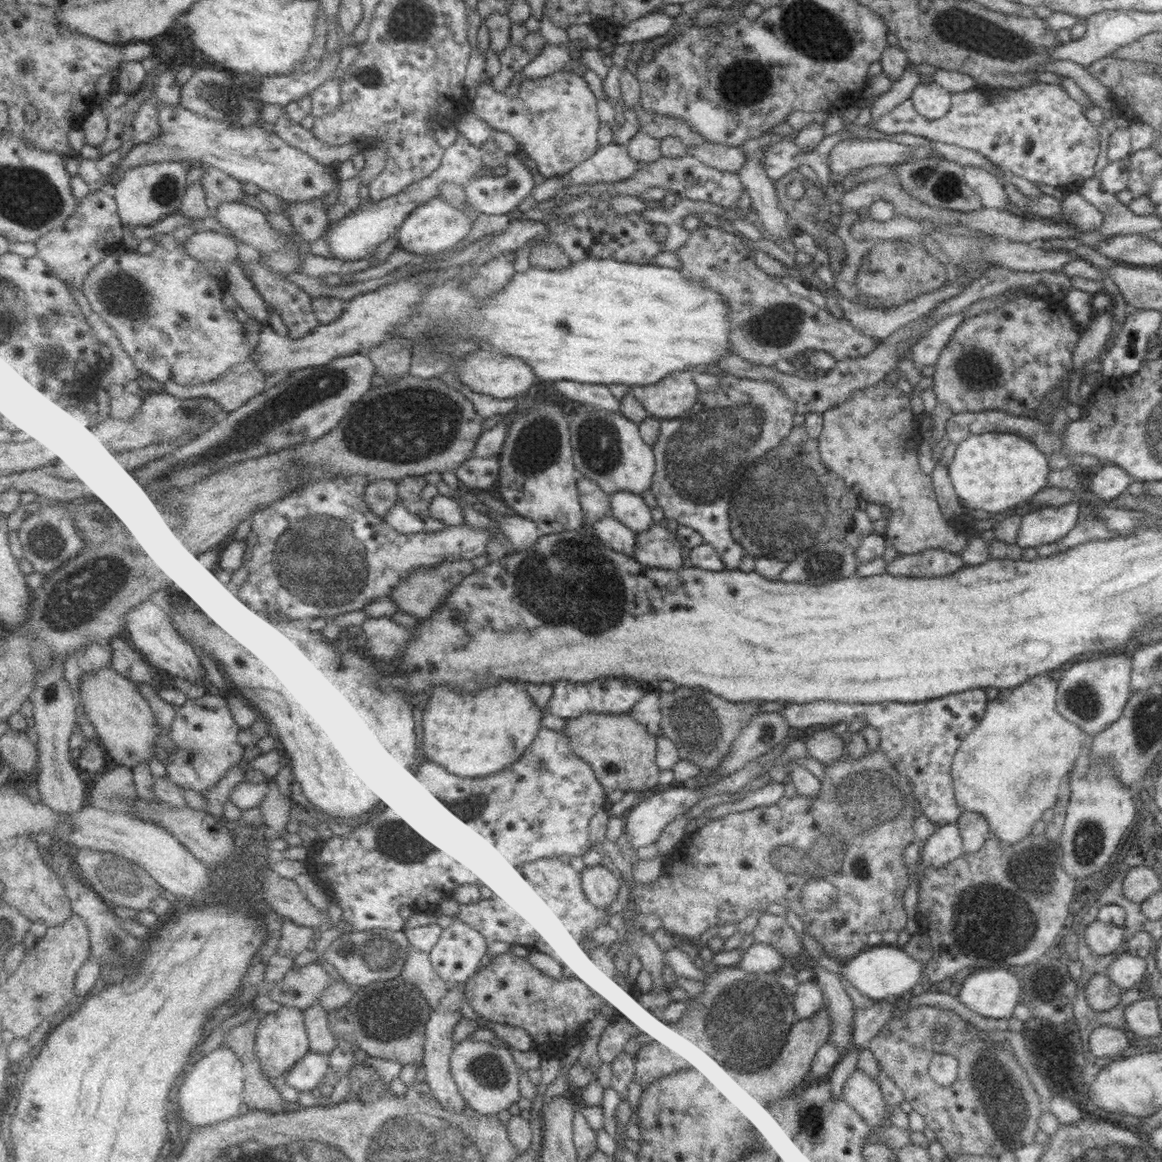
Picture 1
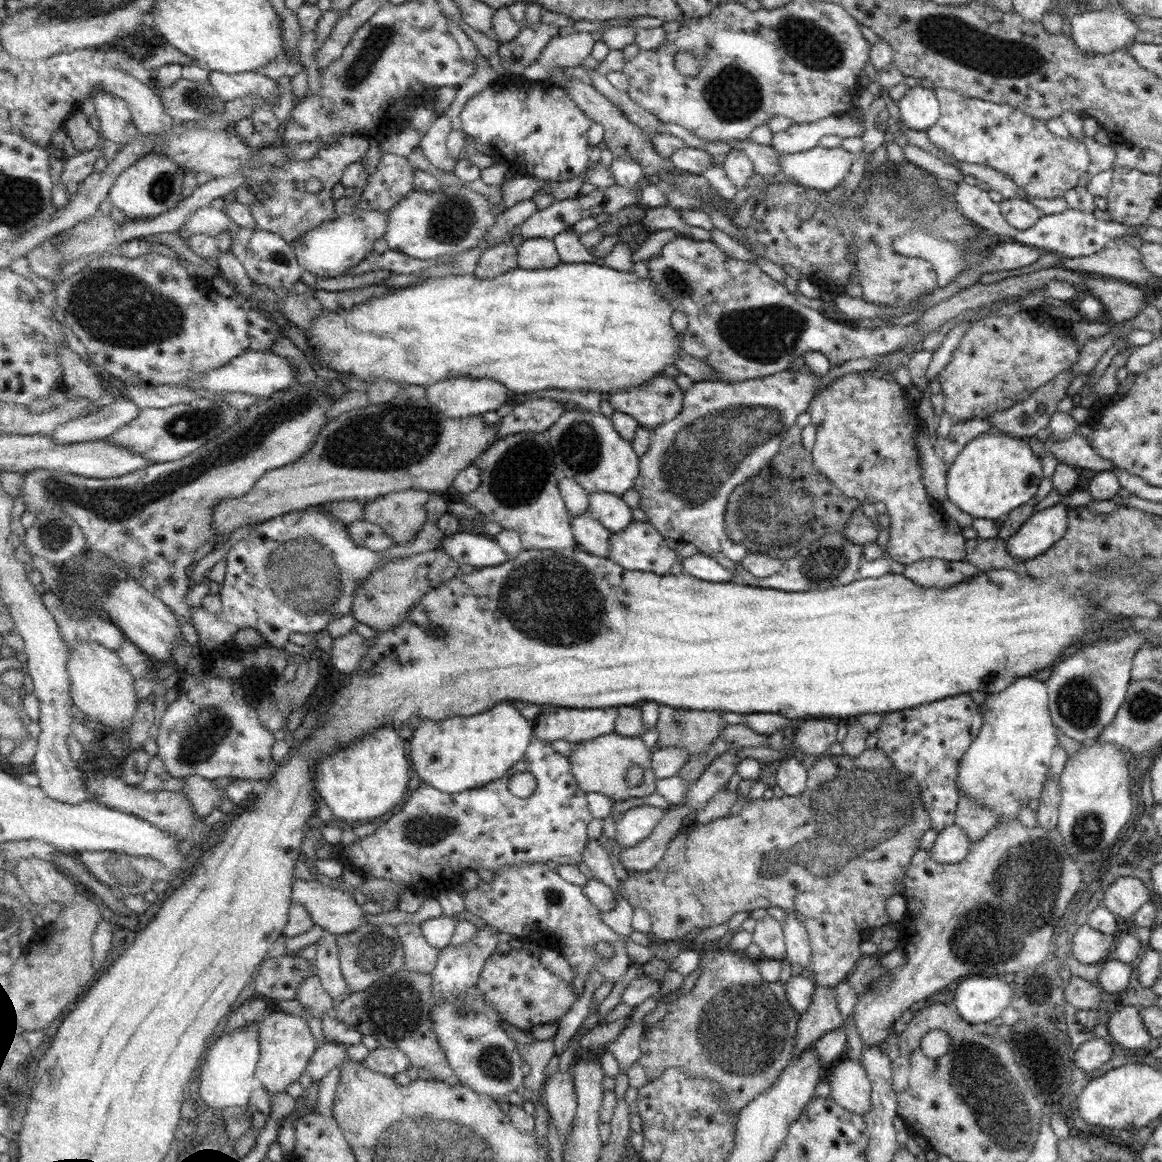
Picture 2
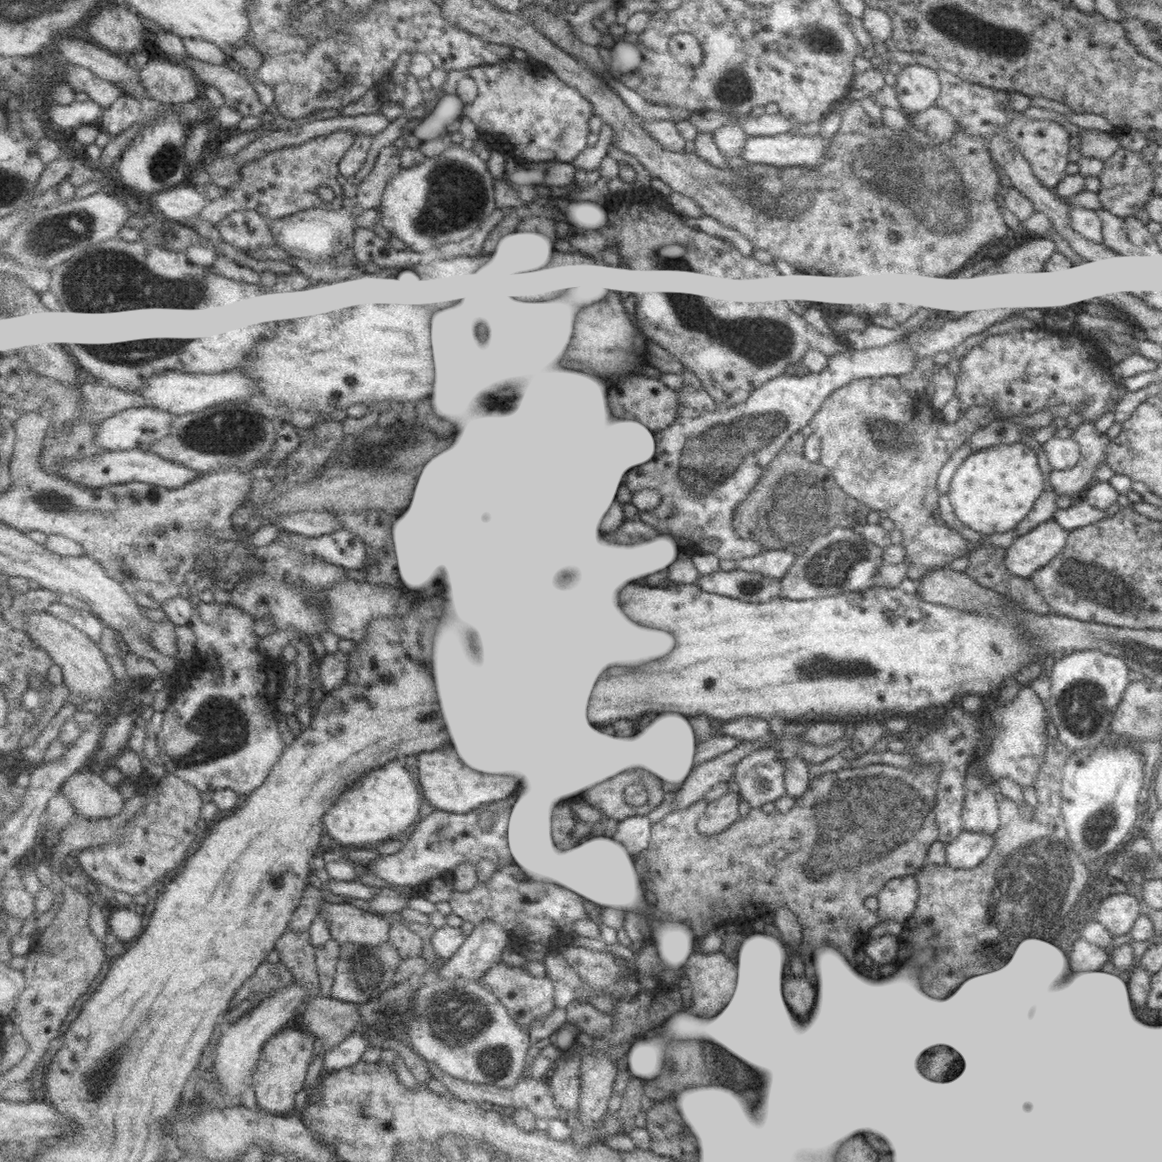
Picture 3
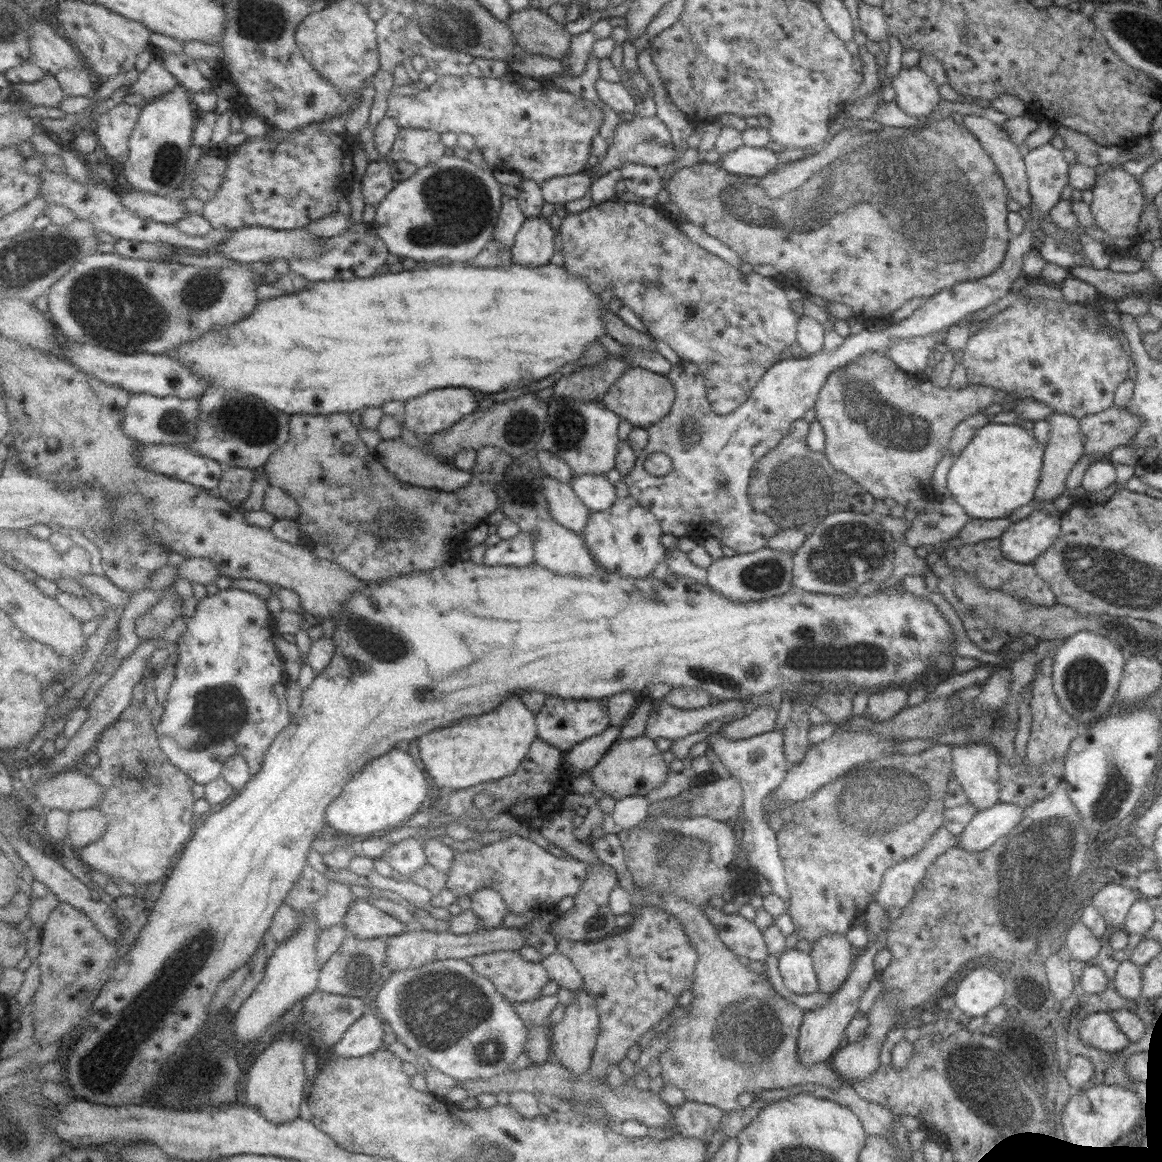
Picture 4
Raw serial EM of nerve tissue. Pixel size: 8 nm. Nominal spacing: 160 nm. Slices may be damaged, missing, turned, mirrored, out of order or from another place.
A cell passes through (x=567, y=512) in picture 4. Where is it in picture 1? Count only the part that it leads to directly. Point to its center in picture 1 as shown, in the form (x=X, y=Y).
(x=610, y=531)

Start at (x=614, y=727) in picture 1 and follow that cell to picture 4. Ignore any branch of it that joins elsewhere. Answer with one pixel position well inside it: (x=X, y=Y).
(x=633, y=767)

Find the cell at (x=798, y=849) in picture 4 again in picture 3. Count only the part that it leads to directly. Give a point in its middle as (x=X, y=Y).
(x=854, y=829)

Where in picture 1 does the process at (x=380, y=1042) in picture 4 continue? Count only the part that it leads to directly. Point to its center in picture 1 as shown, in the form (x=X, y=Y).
(x=306, y=1076)

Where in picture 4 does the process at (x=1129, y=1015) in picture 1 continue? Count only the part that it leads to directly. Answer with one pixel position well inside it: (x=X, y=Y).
(x=1097, y=1029)

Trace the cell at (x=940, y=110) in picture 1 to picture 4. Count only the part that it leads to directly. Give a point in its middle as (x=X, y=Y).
(x=914, y=92)

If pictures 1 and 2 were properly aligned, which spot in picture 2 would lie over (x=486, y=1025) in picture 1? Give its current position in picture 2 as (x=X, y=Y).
(x=489, y=1022)

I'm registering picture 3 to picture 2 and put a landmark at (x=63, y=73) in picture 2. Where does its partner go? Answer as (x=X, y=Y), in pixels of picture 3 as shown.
(x=62, y=60)

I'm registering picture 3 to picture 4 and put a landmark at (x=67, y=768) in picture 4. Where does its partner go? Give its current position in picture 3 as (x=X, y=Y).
(x=67, y=771)

